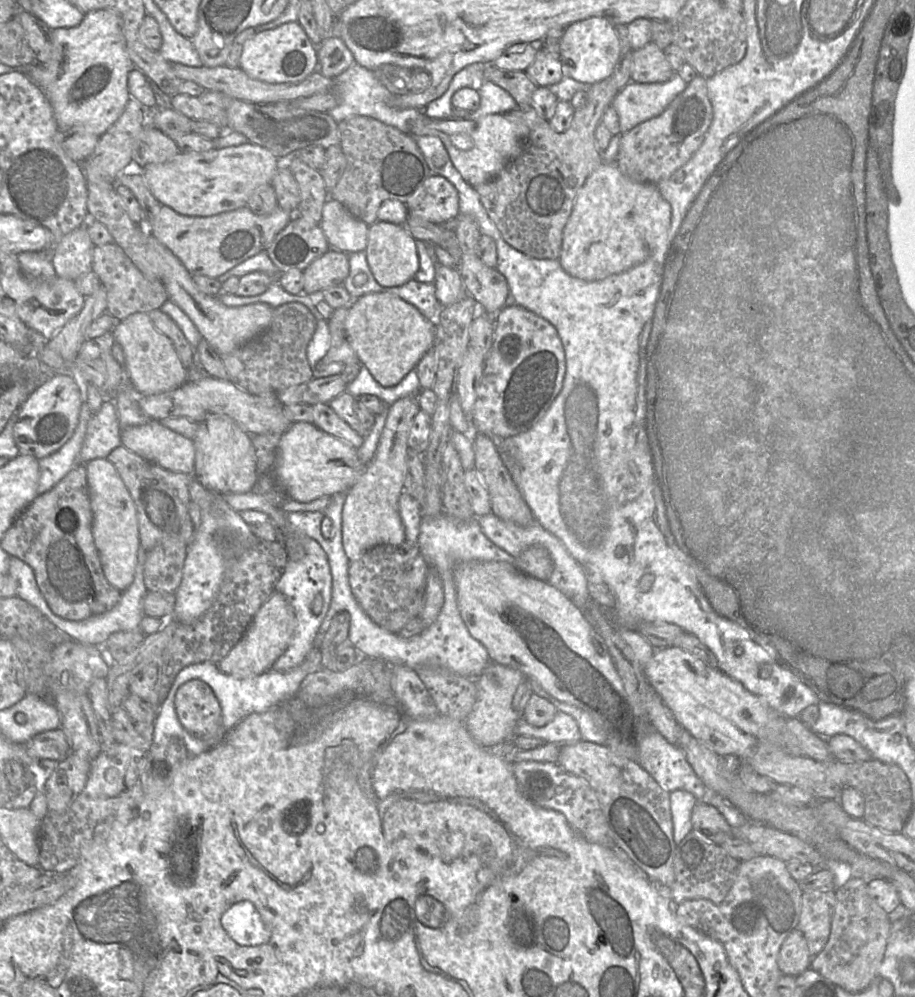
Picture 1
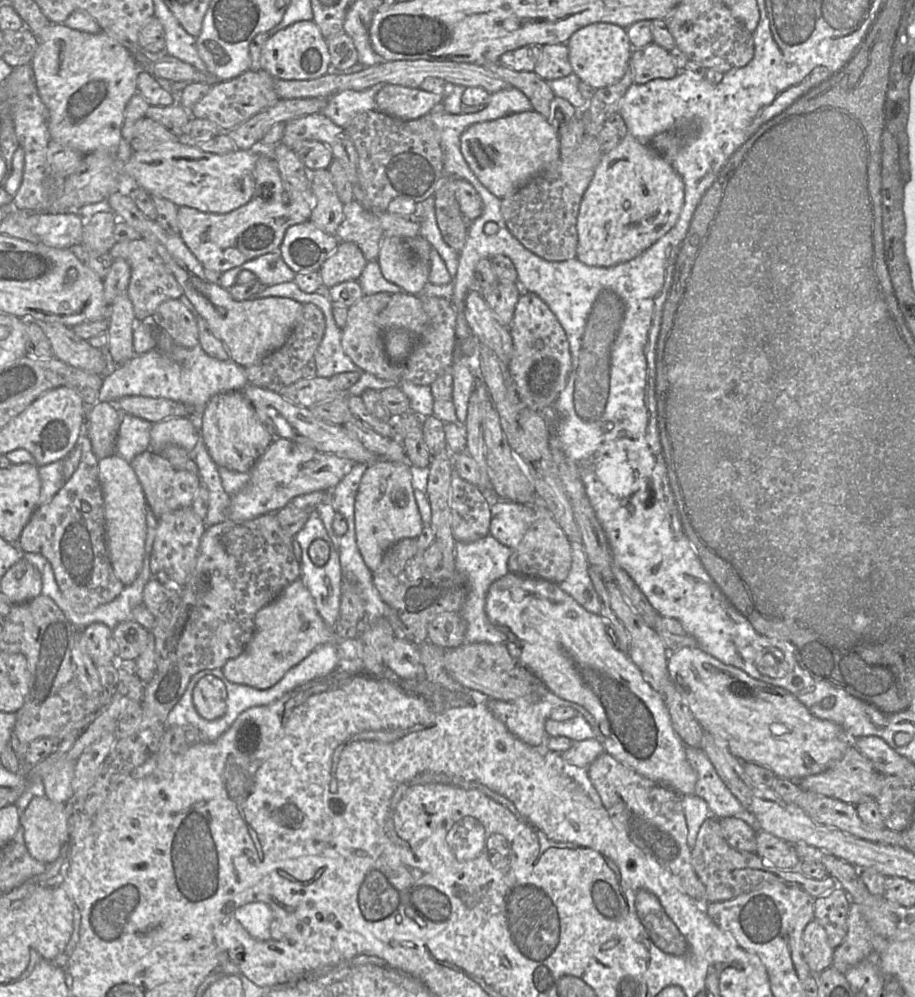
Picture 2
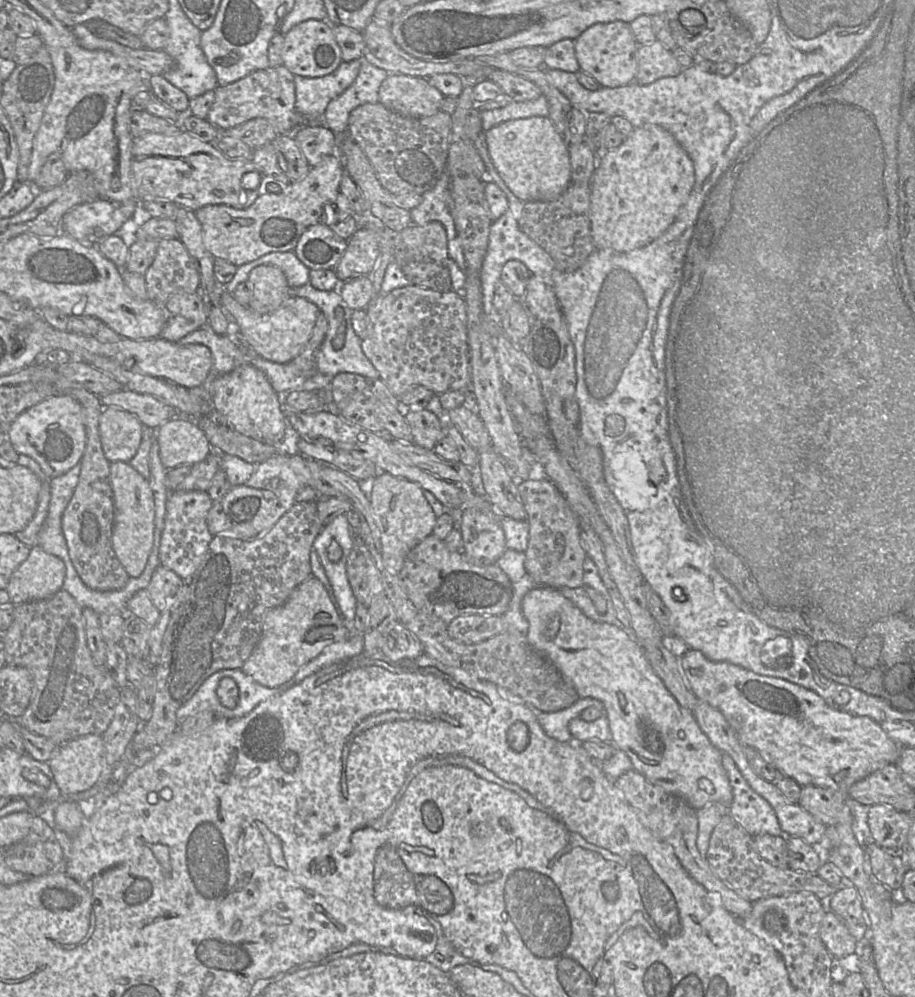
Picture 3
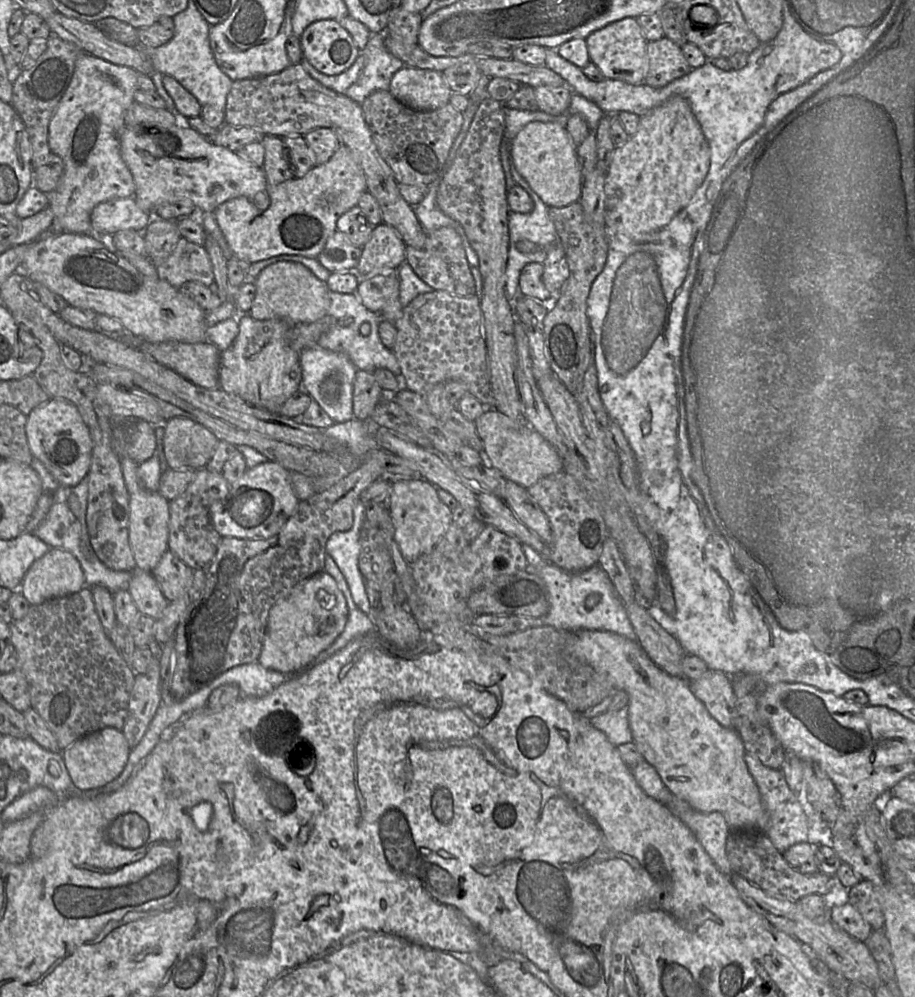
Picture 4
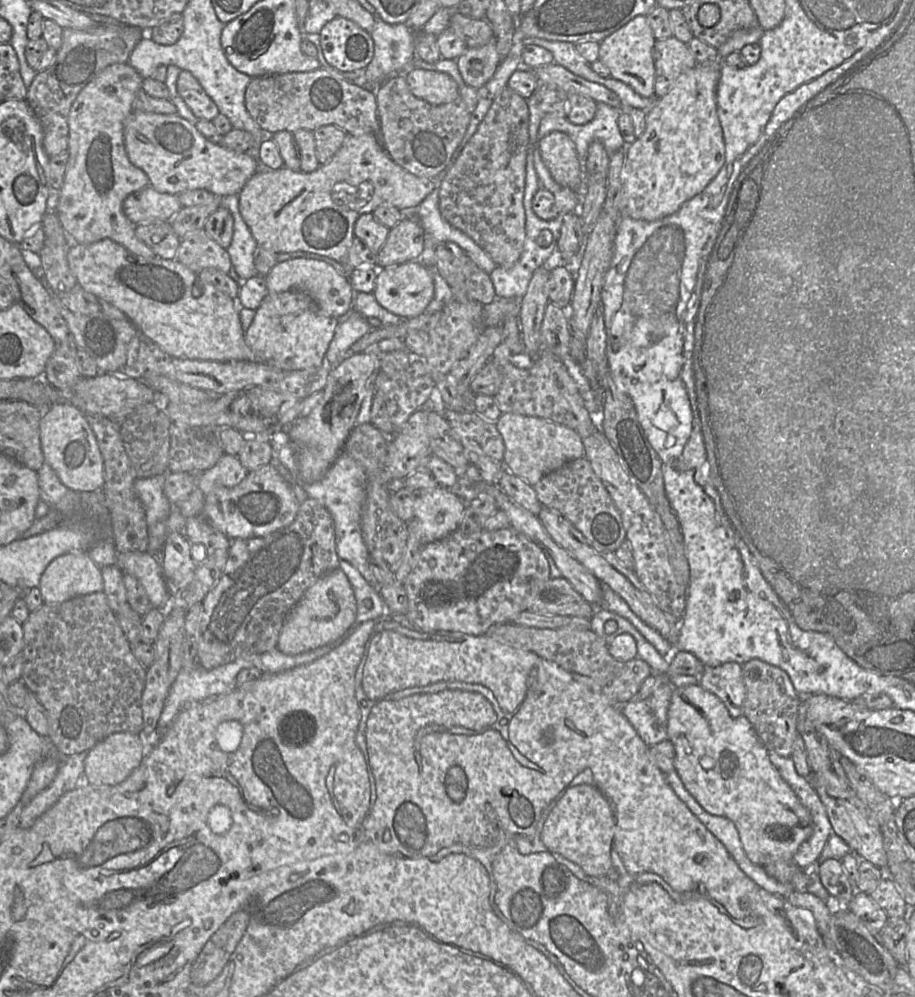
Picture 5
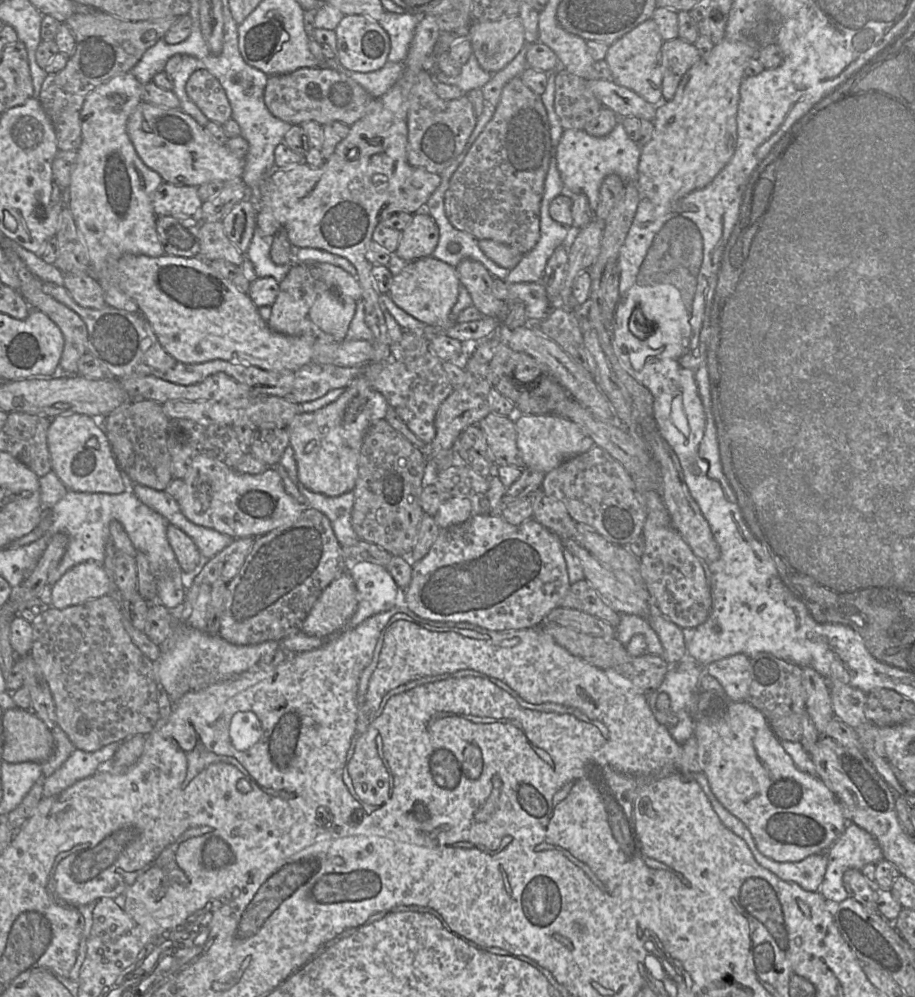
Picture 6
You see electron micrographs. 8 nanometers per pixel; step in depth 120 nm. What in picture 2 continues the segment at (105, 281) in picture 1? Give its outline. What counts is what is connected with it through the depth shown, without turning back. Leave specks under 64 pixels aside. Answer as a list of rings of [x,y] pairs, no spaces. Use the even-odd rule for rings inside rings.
[[[143,239],[117,242],[109,250],[109,254],[114,260],[124,259],[131,268],[131,277],[126,293],[132,302],[138,321],[151,319],[160,304],[170,299],[179,299],[183,295],[181,286],[166,267],[155,247],[149,242]]]

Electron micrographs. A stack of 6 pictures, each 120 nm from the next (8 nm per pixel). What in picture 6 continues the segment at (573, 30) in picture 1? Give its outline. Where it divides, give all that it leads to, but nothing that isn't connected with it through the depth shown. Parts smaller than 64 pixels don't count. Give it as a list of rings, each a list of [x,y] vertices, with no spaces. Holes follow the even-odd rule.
[[[648,19],[610,45],[605,58],[612,72],[612,79],[617,84],[634,91],[652,105],[667,102],[662,100],[661,51],[663,42],[656,22]]]

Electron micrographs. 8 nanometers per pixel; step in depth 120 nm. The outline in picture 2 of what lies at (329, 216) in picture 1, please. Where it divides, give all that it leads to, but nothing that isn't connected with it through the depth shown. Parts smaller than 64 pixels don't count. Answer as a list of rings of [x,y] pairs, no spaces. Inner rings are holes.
[[[353,200],[343,207],[344,219],[335,232],[340,242],[356,243],[367,261],[376,261],[385,232],[376,215]]]

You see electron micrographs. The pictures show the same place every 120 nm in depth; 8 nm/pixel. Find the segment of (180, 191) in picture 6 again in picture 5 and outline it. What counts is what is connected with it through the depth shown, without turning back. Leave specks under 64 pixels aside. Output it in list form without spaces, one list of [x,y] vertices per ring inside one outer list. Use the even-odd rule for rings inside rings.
[[[152,187],[128,195],[123,202],[123,211],[136,225],[170,221],[182,209],[179,195],[159,193]]]

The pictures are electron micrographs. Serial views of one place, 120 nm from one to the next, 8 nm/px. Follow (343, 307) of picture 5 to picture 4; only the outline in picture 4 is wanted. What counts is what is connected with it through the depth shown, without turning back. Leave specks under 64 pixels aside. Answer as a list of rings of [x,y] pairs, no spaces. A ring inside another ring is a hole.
[[[279,261],[265,267],[256,277],[256,294],[247,312],[256,320],[281,319],[293,323],[316,322],[328,315],[330,291],[325,282],[298,262]]]

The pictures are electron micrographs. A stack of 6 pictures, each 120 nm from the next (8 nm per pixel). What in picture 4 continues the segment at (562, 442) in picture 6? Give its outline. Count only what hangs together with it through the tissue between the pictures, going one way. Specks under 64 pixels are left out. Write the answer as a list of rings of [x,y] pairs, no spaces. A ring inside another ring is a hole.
[[[486,409],[480,417],[474,420],[474,424],[477,435],[483,444],[485,461],[498,469],[507,480],[512,480],[520,486],[528,488],[540,478],[562,470],[563,461],[558,452],[524,421],[515,421],[495,409]]]

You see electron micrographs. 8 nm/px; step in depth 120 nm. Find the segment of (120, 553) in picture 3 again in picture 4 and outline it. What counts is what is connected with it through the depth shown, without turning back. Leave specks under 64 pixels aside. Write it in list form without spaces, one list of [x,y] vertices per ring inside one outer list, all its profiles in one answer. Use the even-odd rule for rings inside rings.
[[[128,457],[120,458],[120,463],[129,493],[129,545],[133,552],[136,567],[145,571],[152,571],[168,550],[170,501],[157,491],[149,491],[142,485],[137,474],[137,463]]]

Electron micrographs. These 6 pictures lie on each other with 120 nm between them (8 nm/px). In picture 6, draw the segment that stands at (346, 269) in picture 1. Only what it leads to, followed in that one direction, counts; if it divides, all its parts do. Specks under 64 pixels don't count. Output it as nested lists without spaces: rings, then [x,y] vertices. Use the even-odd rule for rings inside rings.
[[[424,210],[413,215],[411,223],[401,231],[394,258],[410,262],[430,257],[439,240],[439,228],[435,220]]]

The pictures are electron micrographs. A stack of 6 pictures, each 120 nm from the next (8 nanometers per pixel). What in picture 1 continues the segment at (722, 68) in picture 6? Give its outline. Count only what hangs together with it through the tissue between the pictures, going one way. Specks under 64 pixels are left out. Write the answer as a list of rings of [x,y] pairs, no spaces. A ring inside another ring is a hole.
[[[602,162],[577,193],[572,212],[563,229],[558,261],[562,268],[575,278],[585,281],[602,280],[645,261],[666,234],[670,222],[671,206],[655,185],[634,182],[620,171],[615,162]]]

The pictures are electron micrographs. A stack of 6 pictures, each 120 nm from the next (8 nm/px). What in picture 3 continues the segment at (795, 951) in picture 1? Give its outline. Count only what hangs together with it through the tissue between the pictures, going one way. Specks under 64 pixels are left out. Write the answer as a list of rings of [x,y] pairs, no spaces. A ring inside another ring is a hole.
[[[827,911],[822,919],[820,937],[834,958],[844,958],[856,952],[856,939],[850,934],[841,918],[832,911]]]

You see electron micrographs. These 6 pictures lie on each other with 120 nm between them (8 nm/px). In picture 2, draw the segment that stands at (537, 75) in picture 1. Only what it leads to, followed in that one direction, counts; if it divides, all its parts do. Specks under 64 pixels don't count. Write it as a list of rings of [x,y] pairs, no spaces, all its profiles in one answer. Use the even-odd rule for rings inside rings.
[[[566,43],[543,45],[540,58],[533,71],[546,81],[571,74],[573,69]]]

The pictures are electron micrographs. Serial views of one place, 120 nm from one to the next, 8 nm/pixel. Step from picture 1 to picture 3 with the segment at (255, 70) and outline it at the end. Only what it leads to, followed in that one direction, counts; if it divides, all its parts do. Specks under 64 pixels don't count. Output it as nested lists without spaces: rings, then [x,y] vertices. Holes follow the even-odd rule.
[[[316,19],[303,21],[284,35],[281,57],[282,65],[293,75],[310,78],[326,76],[343,62],[341,49],[333,33],[333,25],[328,21]]]

